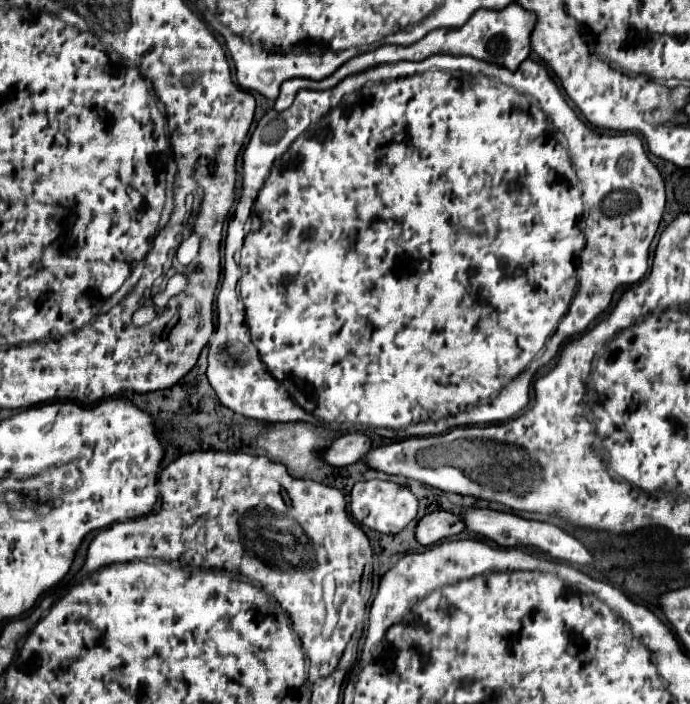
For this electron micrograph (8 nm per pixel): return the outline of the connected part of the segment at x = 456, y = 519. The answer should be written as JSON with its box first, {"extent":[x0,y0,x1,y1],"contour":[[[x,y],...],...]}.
{"extent":[416,512,466,546],"contour":[[[432,512],[432,514],[426,514],[418,522],[416,540],[424,546],[430,546],[444,538],[462,534],[464,530],[466,530],[466,524],[460,516],[456,516],[452,512]]]}

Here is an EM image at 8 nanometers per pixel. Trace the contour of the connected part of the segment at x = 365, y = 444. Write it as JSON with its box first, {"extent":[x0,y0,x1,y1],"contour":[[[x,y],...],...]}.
{"extent":[324,432,372,466],"contour":[[[356,432],[340,436],[330,448],[328,454],[324,454],[324,460],[332,466],[350,466],[364,458],[372,448],[372,438],[368,434]]]}

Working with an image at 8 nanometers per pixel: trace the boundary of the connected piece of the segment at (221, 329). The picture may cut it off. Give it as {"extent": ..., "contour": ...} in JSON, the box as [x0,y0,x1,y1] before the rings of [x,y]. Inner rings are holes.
{"extent":[206,56,666,441],"contour":[[[430,56],[430,58],[428,58],[428,60],[424,60],[424,62],[408,62],[408,74],[400,74],[400,70],[404,70],[404,66],[400,66],[400,64],[396,64],[396,72],[394,72],[394,66],[374,66],[374,68],[368,68],[368,70],[366,70],[366,72],[360,72],[360,74],[354,74],[354,76],[348,76],[348,78],[346,78],[346,80],[342,80],[342,82],[340,82],[340,84],[338,84],[338,86],[334,86],[334,88],[330,88],[330,90],[322,90],[322,92],[314,92],[314,90],[300,90],[300,92],[298,92],[298,94],[296,94],[296,100],[294,100],[294,104],[292,104],[292,106],[290,106],[290,108],[288,108],[288,110],[284,110],[284,112],[276,112],[276,110],[268,110],[268,112],[266,112],[266,114],[264,114],[264,118],[262,118],[262,120],[260,120],[260,122],[258,122],[258,126],[256,126],[256,130],[254,130],[254,134],[252,134],[252,136],[250,136],[250,142],[248,142],[248,146],[246,146],[246,150],[244,150],[244,154],[242,154],[242,172],[244,172],[244,174],[242,174],[242,190],[240,190],[240,196],[238,196],[238,200],[236,200],[236,206],[234,206],[234,214],[232,214],[232,216],[230,216],[230,220],[228,220],[228,232],[226,232],[226,240],[224,240],[224,278],[222,278],[222,288],[220,288],[220,292],[218,292],[218,298],[216,298],[216,308],[218,308],[218,326],[216,326],[216,332],[214,332],[214,334],[212,334],[212,338],[210,338],[210,354],[208,354],[208,372],[206,372],[206,374],[208,374],[208,380],[210,380],[210,384],[212,384],[212,388],[214,388],[214,390],[216,390],[216,396],[218,396],[218,400],[220,400],[220,402],[222,402],[222,404],[224,404],[224,406],[226,406],[226,408],[230,408],[230,410],[234,410],[234,412],[238,412],[238,414],[244,414],[244,416],[248,416],[248,418],[258,418],[258,420],[266,420],[266,422],[300,422],[300,420],[304,420],[304,422],[314,422],[314,418],[312,418],[312,414],[314,414],[314,416],[316,416],[316,418],[320,418],[320,420],[324,420],[324,422],[340,422],[340,424],[342,424],[342,422],[358,422],[358,424],[366,424],[366,426],[382,426],[382,428],[380,428],[380,437],[381,437],[381,438],[382,438],[382,439],[383,439],[383,438],[384,438],[384,439],[390,439],[390,440],[392,440],[392,441],[397,441],[397,440],[402,440],[402,439],[405,439],[405,438],[406,438],[406,436],[412,436],[412,428],[406,428],[406,426],[410,426],[410,424],[414,424],[414,422],[418,422],[418,426],[420,426],[420,436],[432,436],[432,434],[442,434],[442,432],[446,432],[446,430],[450,430],[450,428],[456,428],[456,426],[476,426],[476,424],[494,424],[494,422],[500,422],[500,418],[504,418],[504,420],[510,420],[510,418],[514,418],[514,416],[516,416],[516,414],[520,414],[520,412],[522,412],[522,410],[524,410],[524,408],[526,408],[526,404],[528,404],[528,402],[530,402],[530,396],[528,396],[528,392],[530,392],[530,384],[532,384],[532,380],[534,380],[534,374],[536,374],[536,370],[538,370],[538,368],[540,368],[540,366],[544,366],[544,364],[548,364],[548,362],[550,362],[550,360],[552,360],[552,358],[554,358],[554,356],[556,356],[556,354],[558,354],[558,350],[560,350],[560,346],[562,346],[562,344],[564,344],[564,342],[566,342],[566,340],[570,340],[570,338],[574,338],[574,336],[578,336],[578,334],[582,334],[582,332],[584,332],[584,330],[586,330],[586,328],[588,328],[588,326],[590,326],[590,324],[592,324],[592,322],[594,322],[594,320],[596,320],[596,318],[598,318],[598,316],[600,316],[600,314],[602,314],[602,312],[606,312],[606,310],[608,310],[608,306],[610,306],[610,302],[612,302],[612,296],[614,296],[614,292],[616,292],[616,290],[618,290],[618,288],[624,288],[624,286],[628,286],[628,284],[634,284],[634,282],[638,282],[638,280],[640,280],[640,278],[642,278],[642,276],[644,276],[644,274],[646,274],[646,270],[648,270],[648,250],[650,250],[650,242],[652,242],[652,238],[654,238],[654,234],[656,234],[656,230],[658,230],[658,224],[660,224],[660,220],[662,220],[662,212],[664,212],[664,206],[666,206],[666,196],[664,196],[664,180],[662,180],[662,176],[660,176],[660,172],[658,172],[658,168],[656,168],[656,166],[654,166],[654,164],[652,164],[652,162],[650,162],[650,160],[648,160],[648,156],[646,156],[646,152],[644,152],[644,146],[642,146],[642,140],[640,140],[640,138],[638,138],[638,136],[636,136],[636,134],[630,134],[630,132],[626,132],[626,134],[606,134],[606,132],[600,132],[600,130],[596,130],[596,128],[594,128],[594,126],[590,126],[590,124],[584,124],[584,122],[582,122],[582,120],[580,120],[580,118],[578,118],[578,116],[576,116],[576,112],[574,112],[574,110],[572,110],[572,108],[570,108],[570,106],[568,106],[568,104],[566,104],[566,100],[564,100],[564,98],[562,98],[562,92],[560,92],[560,90],[558,90],[558,86],[556,86],[556,82],[554,82],[554,80],[552,80],[552,78],[550,78],[550,74],[548,74],[548,70],[546,70],[546,68],[544,68],[544,66],[542,66],[542,64],[538,64],[538,62],[534,62],[534,60],[524,60],[524,62],[522,62],[522,64],[520,64],[520,68],[518,68],[518,70],[516,70],[516,72],[510,72],[510,70],[506,70],[506,68],[498,68],[498,66],[496,66],[496,64],[488,64],[488,62],[482,62],[482,60],[476,60],[476,70],[468,70],[468,66],[460,66],[460,62],[456,62],[456,58],[452,58],[452,56]],[[482,64],[484,64],[484,70],[492,70],[492,74],[486,74],[486,76],[494,76],[494,78],[484,78],[484,76],[482,76],[482,74],[476,74],[476,70],[482,70]],[[352,82],[356,82],[356,90],[352,90],[352,86],[350,86],[350,84],[352,84]],[[524,94],[526,94],[526,96],[532,96],[532,98],[534,98],[534,100],[538,100],[538,102],[540,102],[540,106],[542,106],[542,110],[544,110],[544,112],[542,112],[542,110],[540,110],[540,106],[536,106],[536,102],[532,102],[532,98],[524,98]],[[328,112],[334,112],[334,118],[330,118],[330,134],[328,134],[328,154],[284,154],[284,153],[285,153],[285,152],[286,152],[286,151],[287,151],[287,150],[288,150],[288,149],[289,149],[289,147],[290,147],[290,144],[292,144],[292,142],[294,142],[294,140],[296,140],[296,138],[298,138],[298,136],[300,136],[300,134],[302,134],[302,132],[304,132],[304,130],[306,130],[306,128],[308,128],[308,126],[310,126],[310,124],[312,124],[312,122],[314,122],[314,120],[320,120],[320,118],[322,118],[322,116],[324,116],[324,114],[328,114]],[[244,306],[246,306],[246,320],[248,320],[248,328],[250,328],[250,334],[252,334],[252,342],[250,342],[250,334],[248,334],[248,328],[246,328],[246,324],[244,324]]]}

